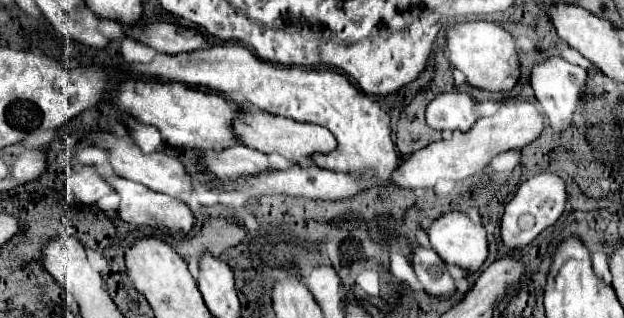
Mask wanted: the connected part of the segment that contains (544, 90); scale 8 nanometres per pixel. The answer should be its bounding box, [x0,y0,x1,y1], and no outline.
[531,58,587,134]

